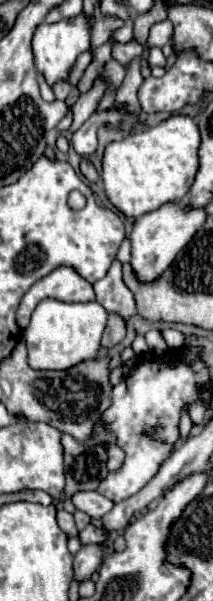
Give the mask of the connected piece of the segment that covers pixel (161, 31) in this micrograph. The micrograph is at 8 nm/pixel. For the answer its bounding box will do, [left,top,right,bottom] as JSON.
[146,20,172,48]

